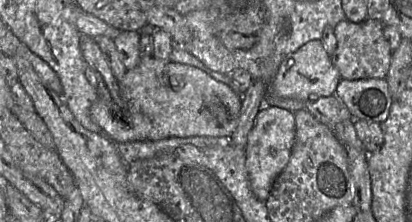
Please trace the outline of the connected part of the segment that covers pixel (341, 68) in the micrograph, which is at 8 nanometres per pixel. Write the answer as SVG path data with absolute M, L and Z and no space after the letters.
M367 17L358 23L343 20L335 26L334 31L337 47L331 58L343 79L374 79L387 76L393 51L384 36L382 19Z

